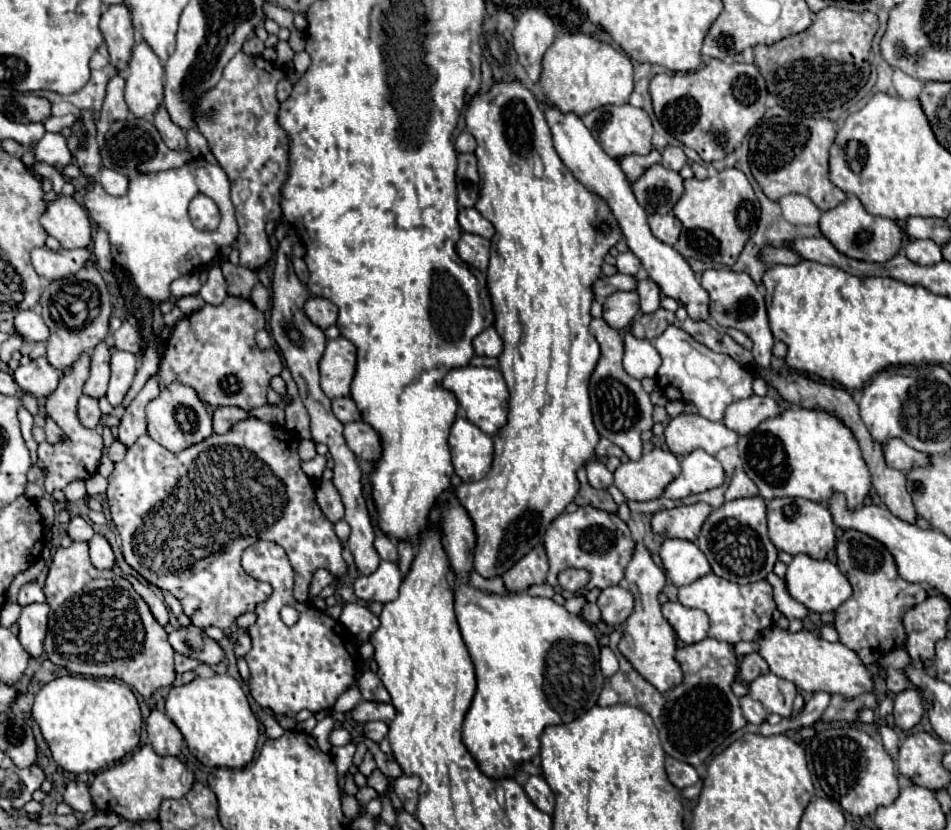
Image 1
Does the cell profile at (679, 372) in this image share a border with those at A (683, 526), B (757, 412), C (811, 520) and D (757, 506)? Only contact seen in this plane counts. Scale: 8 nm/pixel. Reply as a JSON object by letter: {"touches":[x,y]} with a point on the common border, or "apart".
{"A":"apart","B":{"touches":[733,402]},"C":"apart","D":"apart"}

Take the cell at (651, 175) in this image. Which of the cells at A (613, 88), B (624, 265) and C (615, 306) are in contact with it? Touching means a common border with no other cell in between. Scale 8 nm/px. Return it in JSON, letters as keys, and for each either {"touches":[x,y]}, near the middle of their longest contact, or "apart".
{"A":"apart","B":"apart","C":"apart"}

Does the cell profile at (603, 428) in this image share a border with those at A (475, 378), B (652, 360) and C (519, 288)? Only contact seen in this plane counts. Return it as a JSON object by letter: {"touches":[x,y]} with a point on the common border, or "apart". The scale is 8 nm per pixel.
{"A":"apart","B":{"touches":[622,360]},"C":{"touches":[590,377]}}

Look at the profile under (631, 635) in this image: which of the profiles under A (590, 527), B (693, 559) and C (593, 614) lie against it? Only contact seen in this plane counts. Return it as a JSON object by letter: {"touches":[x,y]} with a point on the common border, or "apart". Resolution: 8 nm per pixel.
{"A":{"touches":[631,556]},"B":{"touches":[665,573]},"C":"apart"}

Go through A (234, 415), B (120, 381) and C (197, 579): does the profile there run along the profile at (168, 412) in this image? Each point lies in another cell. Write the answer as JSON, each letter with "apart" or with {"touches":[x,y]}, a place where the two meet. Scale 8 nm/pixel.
{"A":{"touches":[211,421]},"B":"apart","C":{"touches":[174,451]}}

